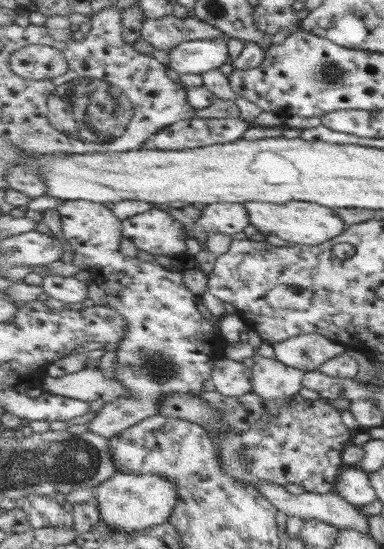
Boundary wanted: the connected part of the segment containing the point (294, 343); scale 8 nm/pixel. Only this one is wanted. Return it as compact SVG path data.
M301 334L271 345L278 362L302 371L319 371L324 363L346 352L347 347L326 335Z

